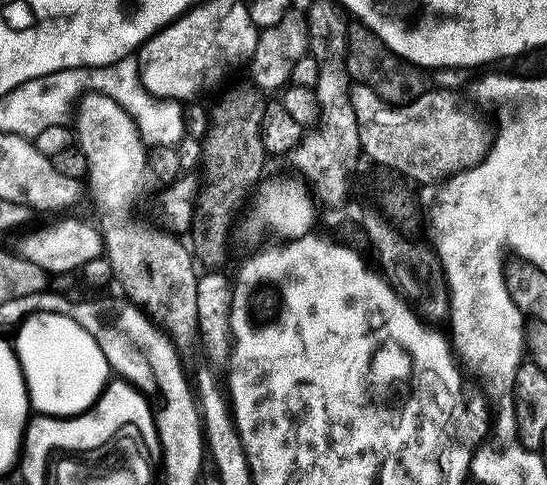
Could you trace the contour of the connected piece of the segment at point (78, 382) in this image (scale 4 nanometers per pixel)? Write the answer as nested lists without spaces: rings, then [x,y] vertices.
[[[31,318],[19,346],[23,346],[23,359],[18,366],[27,366],[24,375],[31,378],[31,394],[35,394],[35,406],[43,406],[43,416],[55,410],[79,410],[91,398],[99,398],[103,358],[99,358],[95,342],[75,322],[67,322],[67,318]]]

